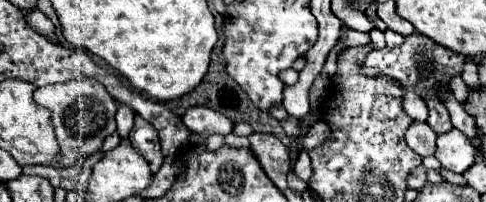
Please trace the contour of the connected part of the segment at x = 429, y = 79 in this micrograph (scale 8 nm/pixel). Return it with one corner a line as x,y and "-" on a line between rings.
413,32
411,36
405,38
405,42
397,48
383,48
383,50
373,50
365,56
365,62
361,64
361,74
373,78
377,74
385,74
401,82
405,88
415,90
421,98
425,96
425,90
437,92
439,82
449,82
455,74
461,74
465,56
455,54
449,48
443,48
435,44
431,38
425,38
419,32

